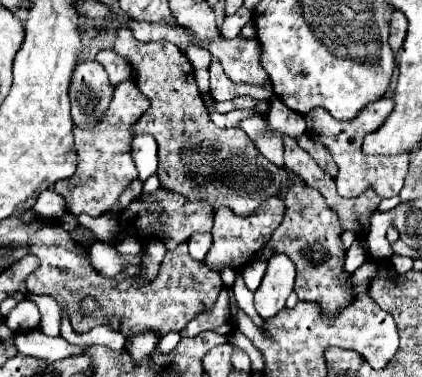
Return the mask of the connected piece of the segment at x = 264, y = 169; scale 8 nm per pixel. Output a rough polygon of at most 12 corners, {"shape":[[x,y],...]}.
{"shape":[[119,28],[161,188],[249,216],[291,186],[211,122],[187,56]]}

